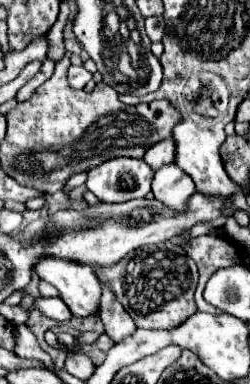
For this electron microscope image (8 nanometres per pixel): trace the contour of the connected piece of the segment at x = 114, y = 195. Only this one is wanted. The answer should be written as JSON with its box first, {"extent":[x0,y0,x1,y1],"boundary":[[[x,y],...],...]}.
{"extent":[87,158,153,202],"boundary":[[[111,158],[87,172],[87,190],[101,202],[127,202],[151,192],[153,170],[143,158]]]}

